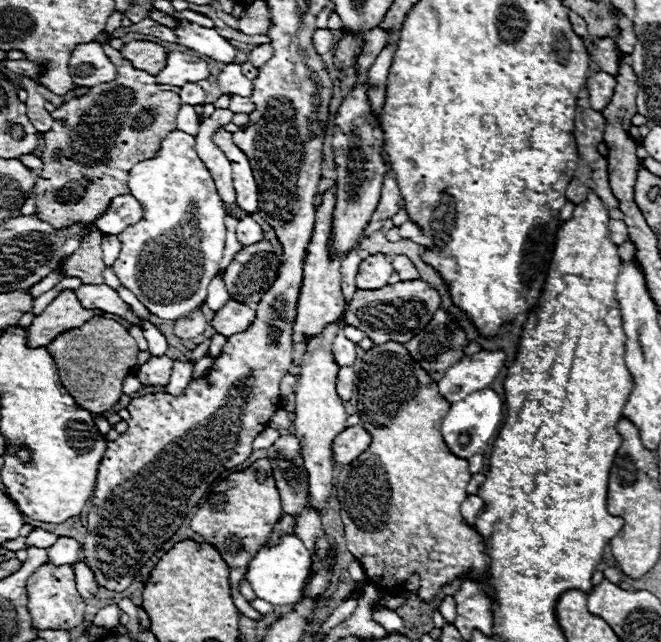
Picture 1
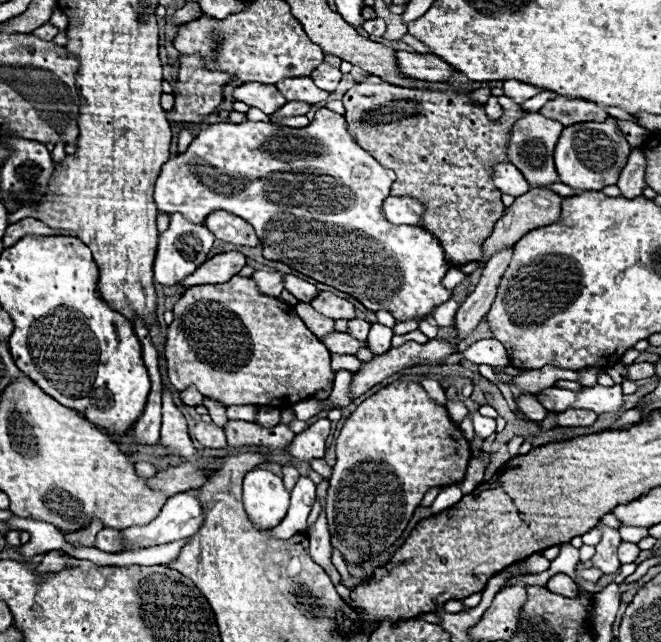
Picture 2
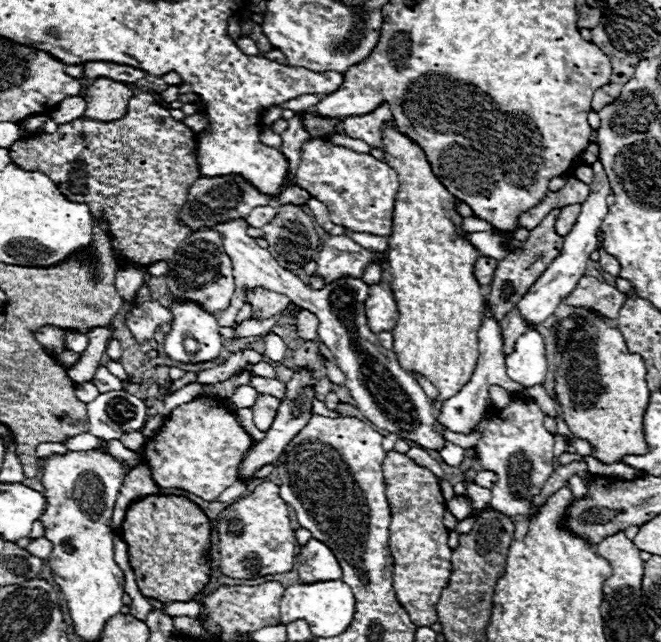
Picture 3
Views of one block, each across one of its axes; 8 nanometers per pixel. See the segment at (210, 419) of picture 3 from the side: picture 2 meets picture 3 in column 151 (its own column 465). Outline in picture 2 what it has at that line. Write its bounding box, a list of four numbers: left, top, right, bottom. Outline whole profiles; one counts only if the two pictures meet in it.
[326,382,470,564]

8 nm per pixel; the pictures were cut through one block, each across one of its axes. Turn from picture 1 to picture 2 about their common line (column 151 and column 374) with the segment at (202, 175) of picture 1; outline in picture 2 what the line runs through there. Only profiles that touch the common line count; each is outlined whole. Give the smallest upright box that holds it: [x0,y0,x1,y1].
[154,108,452,320]

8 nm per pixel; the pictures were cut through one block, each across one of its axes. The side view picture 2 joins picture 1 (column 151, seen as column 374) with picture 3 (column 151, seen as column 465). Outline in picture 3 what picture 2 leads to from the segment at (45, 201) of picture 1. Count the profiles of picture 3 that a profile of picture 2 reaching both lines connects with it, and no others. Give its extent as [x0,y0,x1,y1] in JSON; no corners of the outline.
[10,92,200,266]

